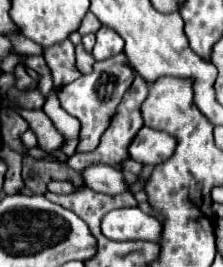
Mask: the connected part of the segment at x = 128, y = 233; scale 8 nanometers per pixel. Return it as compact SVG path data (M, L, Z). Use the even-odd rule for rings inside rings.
M125 207L109 211L101 221L101 231L113 241L143 239L157 243L161 237L161 223L155 217L143 213L139 207Z

